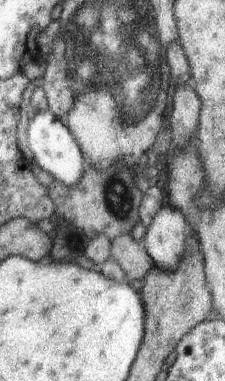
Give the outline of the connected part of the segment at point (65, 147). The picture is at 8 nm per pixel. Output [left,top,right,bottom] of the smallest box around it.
[26,109,86,189]

